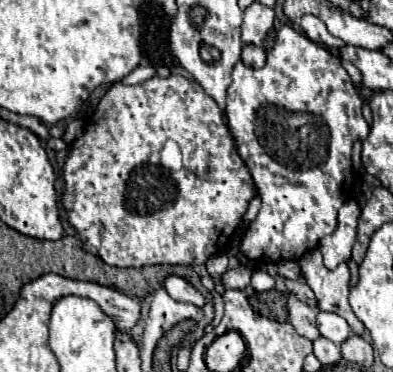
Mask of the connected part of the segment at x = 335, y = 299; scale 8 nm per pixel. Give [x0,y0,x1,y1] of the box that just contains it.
[299,250,365,334]

